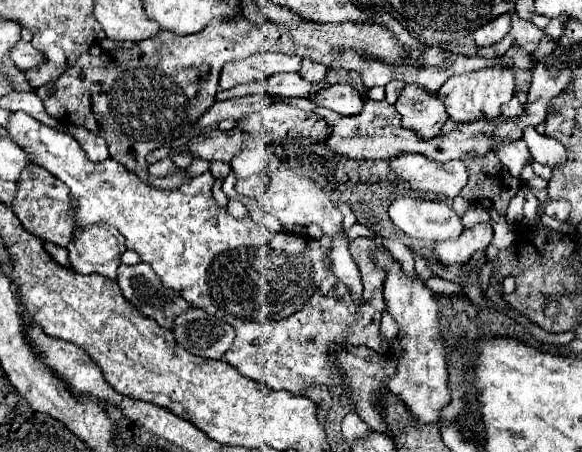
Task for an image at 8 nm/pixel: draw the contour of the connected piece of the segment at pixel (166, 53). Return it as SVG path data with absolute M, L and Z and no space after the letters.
M214 19L200 35L176 35L164 29L160 31L160 35L156 35L156 39L146 39L144 43L138 43L134 49L120 47L104 55L84 53L56 81L50 81L38 87L36 93L42 99L46 113L50 117L66 125L86 127L94 135L104 137L112 147L112 159L116 159L120 165L124 165L128 171L132 171L136 177L140 177L154 189L172 191L188 183L190 175L178 167L174 173L168 173L166 177L154 177L148 171L146 155L164 145L170 145L172 141L184 135L190 135L190 123L194 127L196 119L204 115L204 111L208 111L208 107L212 107L214 103L214 95L218 91L220 67L224 63L236 57L244 59L252 53L262 53L262 51L268 51L268 27L258 27L246 19L238 19L238 21Z

